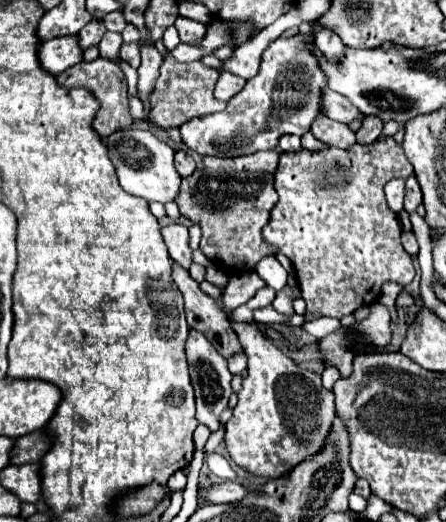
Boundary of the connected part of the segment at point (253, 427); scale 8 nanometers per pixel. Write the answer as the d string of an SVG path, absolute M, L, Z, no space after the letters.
M232 323L232 327L248 355L248 375L242 381L234 415L226 423L224 443L232 463L242 473L256 479L278 479L324 449L336 417L336 397L332 389L322 385L318 373L298 367L272 341L262 337L256 323Z

